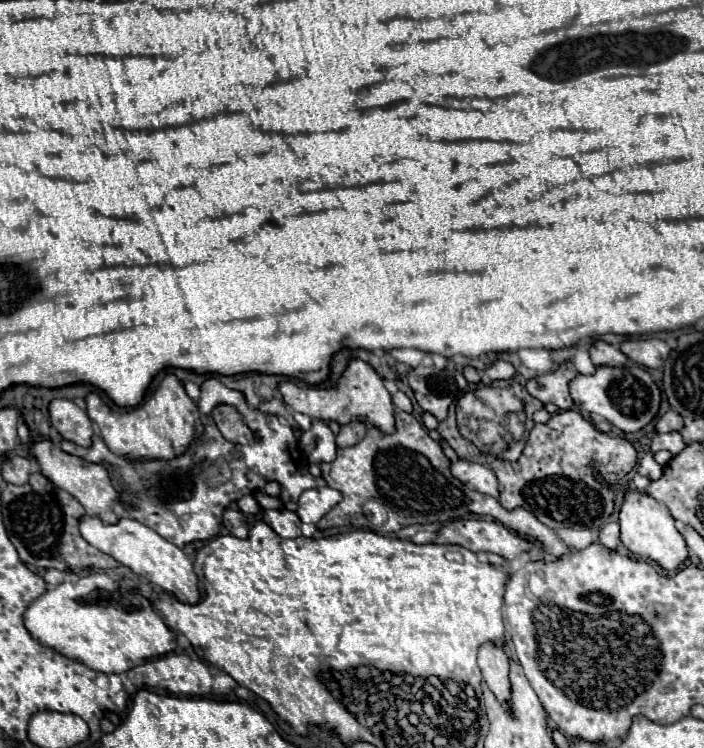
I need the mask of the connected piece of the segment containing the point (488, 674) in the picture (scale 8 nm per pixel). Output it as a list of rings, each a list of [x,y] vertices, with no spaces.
[[[484,644],[478,652],[478,666],[482,670],[484,684],[494,692],[496,700],[512,714],[510,708],[510,680],[508,680],[508,656],[494,644]]]

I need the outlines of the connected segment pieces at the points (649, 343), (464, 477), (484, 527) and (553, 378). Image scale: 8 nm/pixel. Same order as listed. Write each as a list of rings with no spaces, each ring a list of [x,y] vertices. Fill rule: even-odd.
[[[648,338],[648,340],[626,340],[620,350],[636,364],[644,368],[660,368],[670,354],[670,346],[664,340]]]
[[[458,460],[450,466],[452,474],[466,486],[466,488],[472,488],[476,492],[482,492],[482,494],[488,494],[492,498],[498,498],[500,496],[500,490],[498,490],[498,480],[494,476],[494,472],[482,464],[474,464],[474,462],[468,462],[468,460]]]
[[[454,520],[436,534],[436,544],[458,544],[472,552],[494,552],[506,560],[530,550],[532,542],[496,520]]]
[[[572,362],[560,364],[554,372],[542,374],[538,378],[532,378],[526,382],[526,390],[530,396],[538,398],[544,404],[556,404],[560,410],[572,408],[572,398],[568,392],[570,380],[578,376]]]

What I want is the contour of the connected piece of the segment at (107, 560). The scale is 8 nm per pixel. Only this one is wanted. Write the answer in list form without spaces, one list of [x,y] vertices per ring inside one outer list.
[[[32,474],[30,482],[24,486],[6,484],[2,490],[2,514],[12,544],[16,546],[20,558],[30,566],[78,574],[84,570],[108,570],[118,564],[114,558],[90,546],[82,538],[78,524],[86,514],[84,506],[42,474]]]

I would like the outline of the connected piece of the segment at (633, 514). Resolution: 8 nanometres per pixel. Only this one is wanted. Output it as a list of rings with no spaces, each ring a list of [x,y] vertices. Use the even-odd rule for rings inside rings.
[[[628,490],[624,496],[624,504],[620,510],[620,530],[622,530],[622,544],[638,558],[654,560],[662,570],[674,572],[678,570],[684,560],[688,558],[688,546],[668,508],[654,500],[652,496]]]

